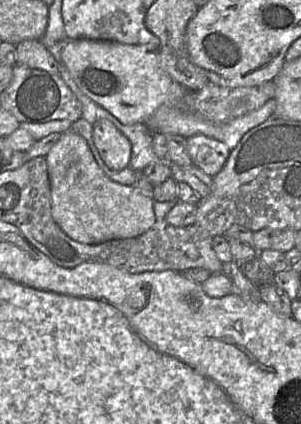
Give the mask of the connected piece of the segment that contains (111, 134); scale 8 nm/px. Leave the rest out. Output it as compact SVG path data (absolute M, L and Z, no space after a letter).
M107 119L93 123L92 130L93 142L106 166L116 171L127 168L132 155L130 140Z

